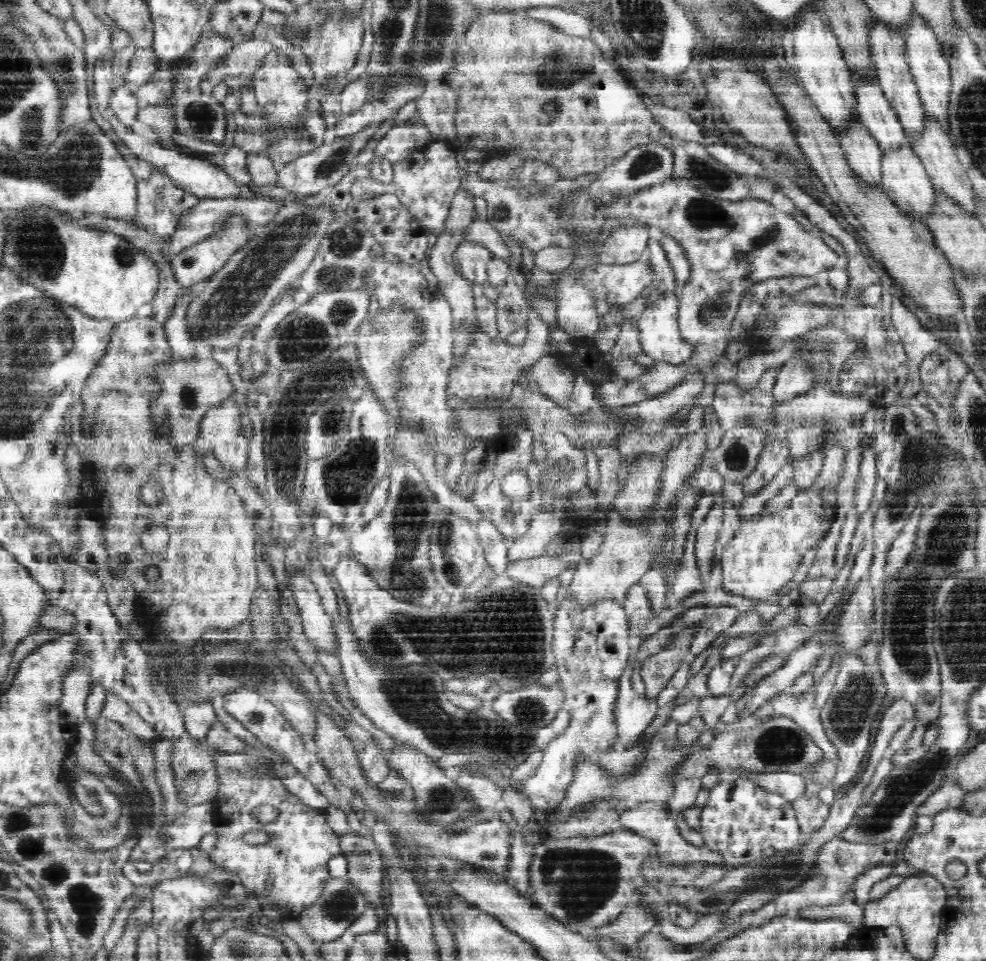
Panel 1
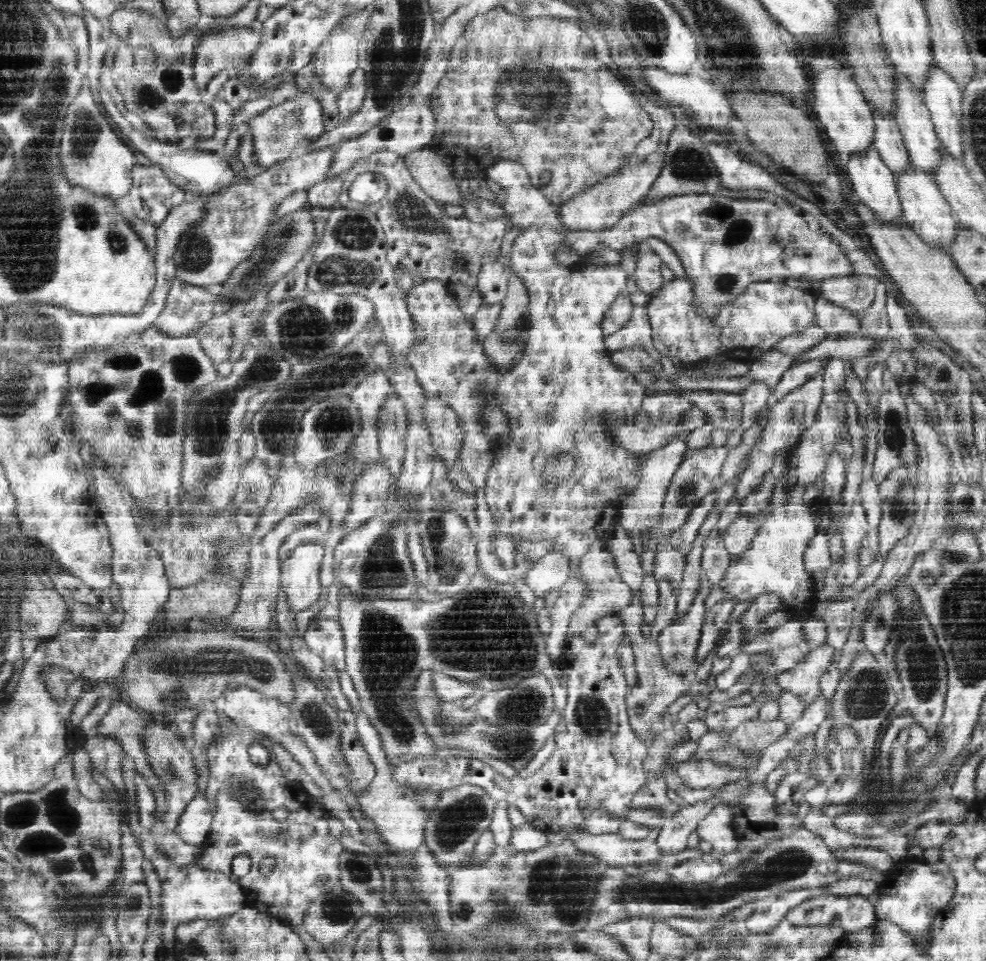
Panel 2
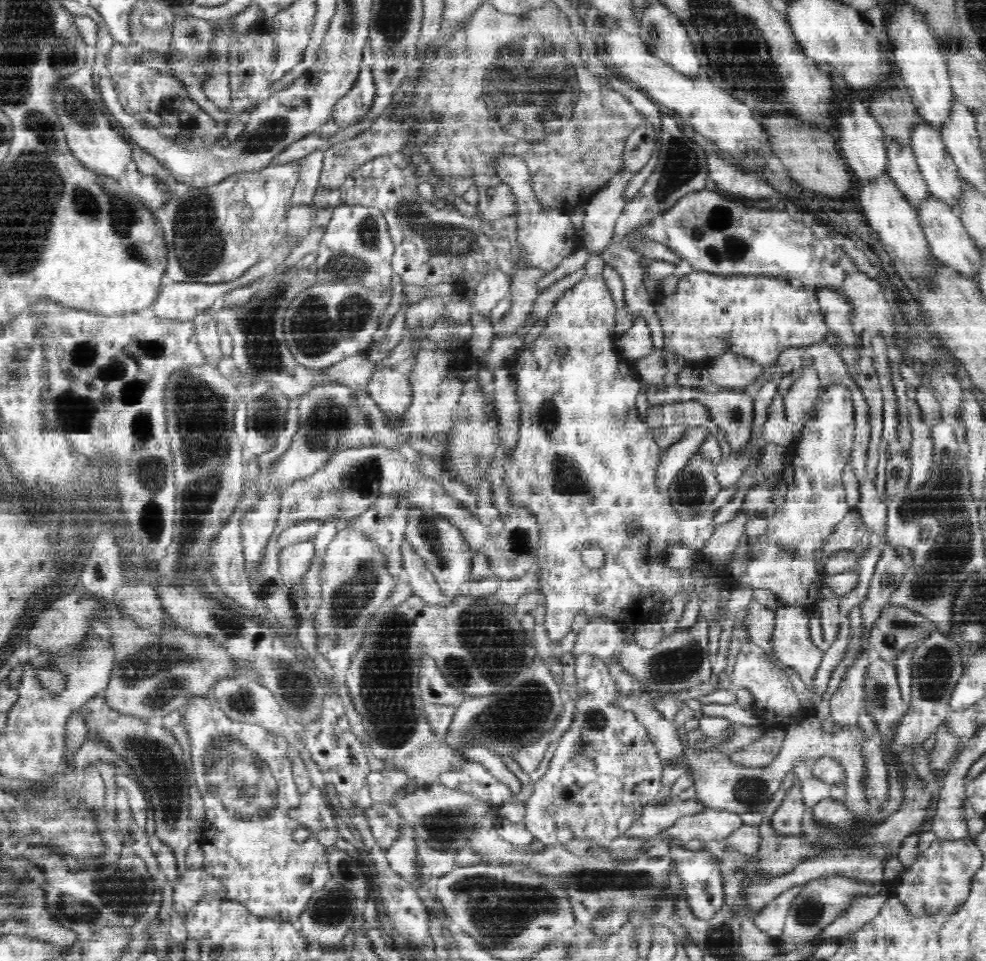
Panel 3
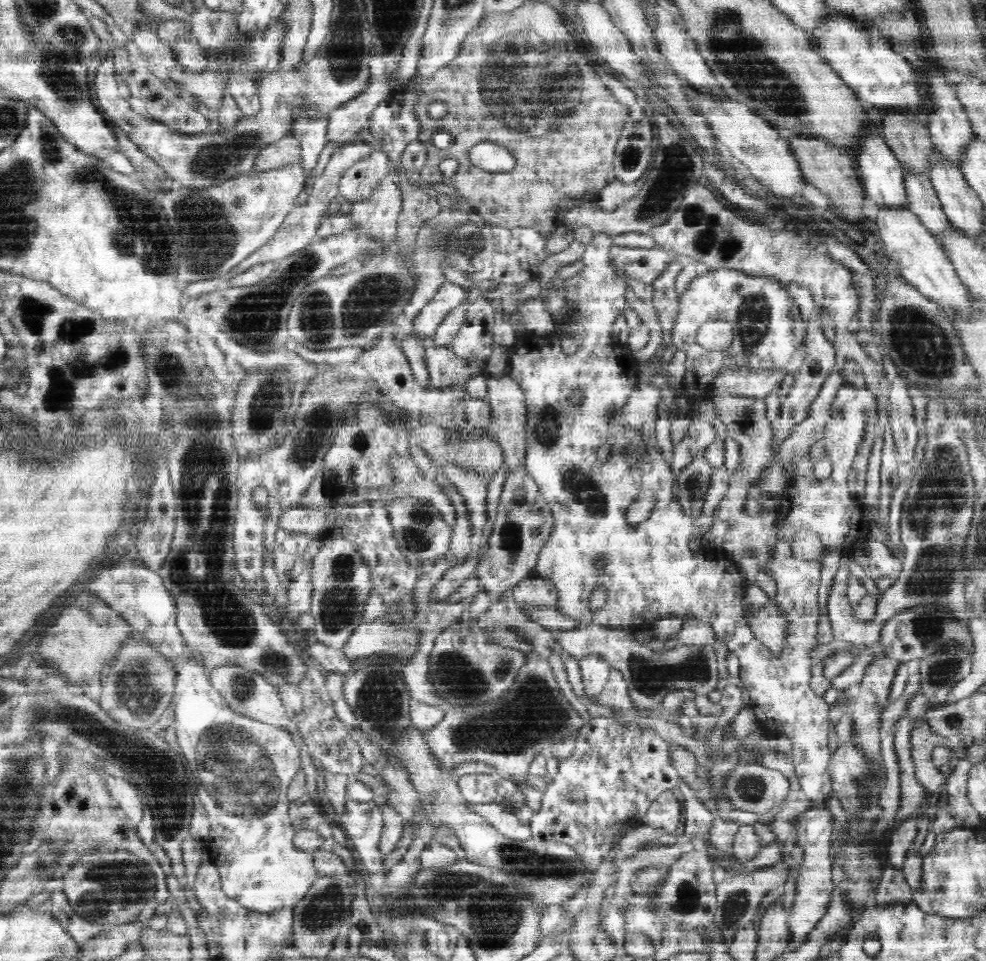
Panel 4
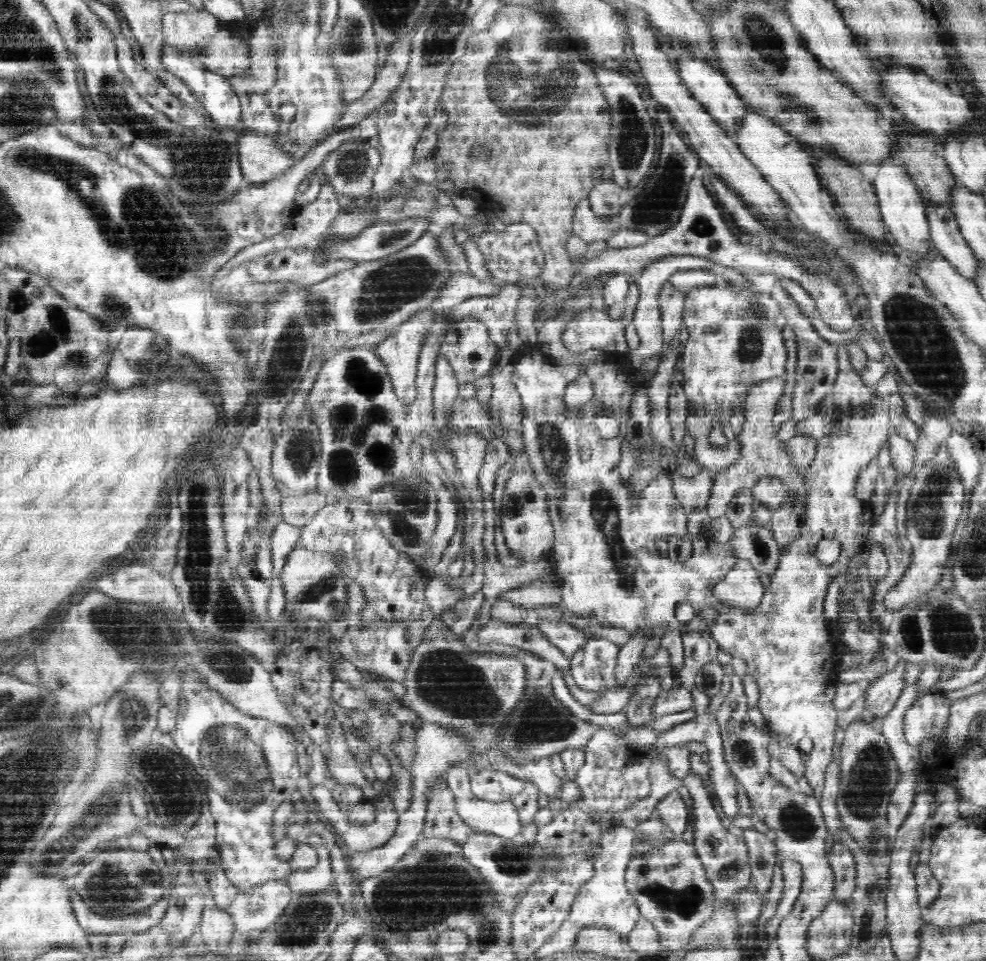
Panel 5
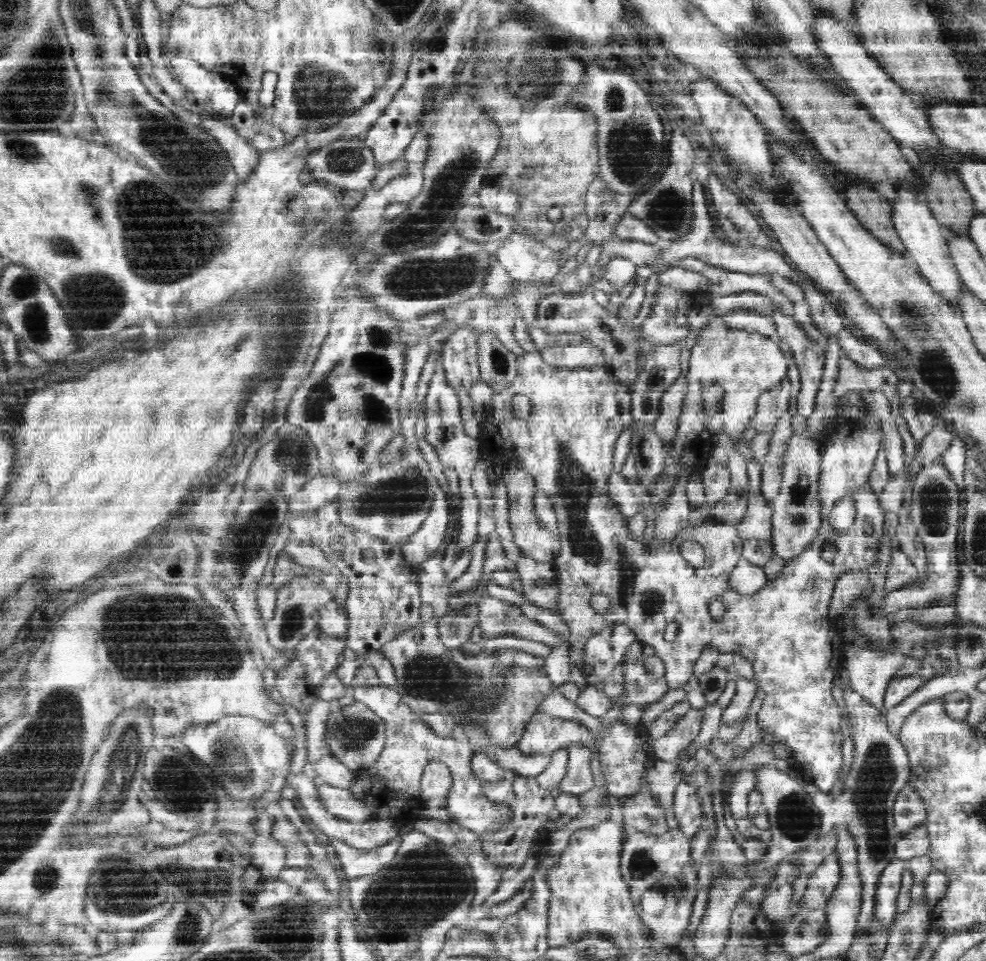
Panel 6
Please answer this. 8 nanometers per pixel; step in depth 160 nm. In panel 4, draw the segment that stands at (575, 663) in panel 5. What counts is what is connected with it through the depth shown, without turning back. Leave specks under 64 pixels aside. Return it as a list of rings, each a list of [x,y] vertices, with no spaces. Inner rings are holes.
[[[596,653],[588,654],[578,660],[578,665],[586,695],[592,697],[602,692],[608,684],[610,671],[613,669],[606,657]]]

